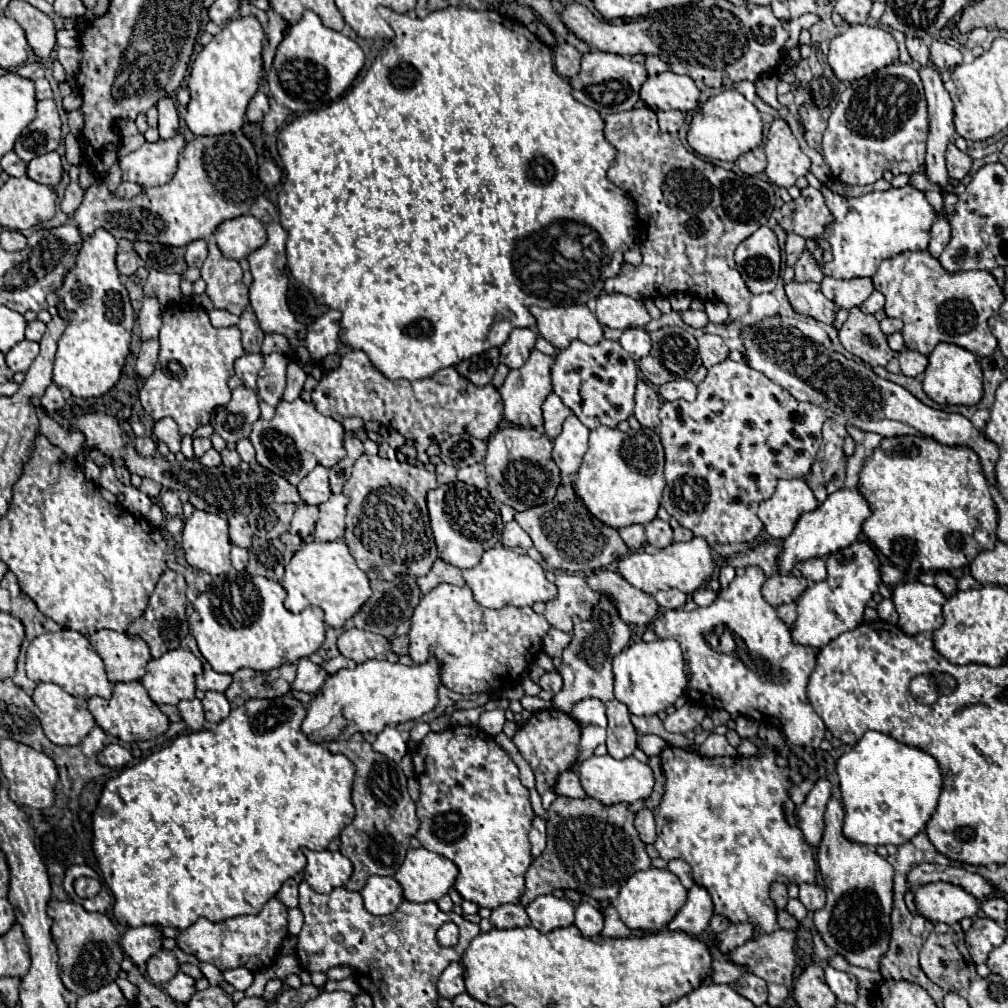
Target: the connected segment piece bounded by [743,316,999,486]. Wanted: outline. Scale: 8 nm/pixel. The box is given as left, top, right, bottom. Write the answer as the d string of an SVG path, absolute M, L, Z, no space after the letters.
M779 316L763 318L757 324L745 326L743 342L747 364L769 376L773 382L781 384L797 400L811 402L839 416L845 416L849 424L865 432L877 432L885 438L911 434L927 436L947 446L969 446L981 458L985 478L995 486L995 464L999 460L999 448L995 442L987 440L963 414L929 408L903 386L879 378L869 364L861 360L849 360L837 352L827 352L821 344L805 338L797 330L793 334Z

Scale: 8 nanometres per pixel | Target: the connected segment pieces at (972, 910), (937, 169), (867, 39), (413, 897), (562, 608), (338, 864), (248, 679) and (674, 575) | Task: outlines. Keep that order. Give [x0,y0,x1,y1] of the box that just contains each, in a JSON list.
[[915,882,979,924],[919,66,955,192],[827,24,899,82],[395,848,457,902],[545,572,597,632],[303,848,353,894],[225,664,295,706],[619,538,715,594]]

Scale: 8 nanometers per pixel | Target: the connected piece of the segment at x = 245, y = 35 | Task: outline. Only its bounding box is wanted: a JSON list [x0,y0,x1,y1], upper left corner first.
[185,18,265,136]

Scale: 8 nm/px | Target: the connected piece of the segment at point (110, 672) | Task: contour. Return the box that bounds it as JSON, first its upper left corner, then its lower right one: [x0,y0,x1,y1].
[89,628,151,684]

